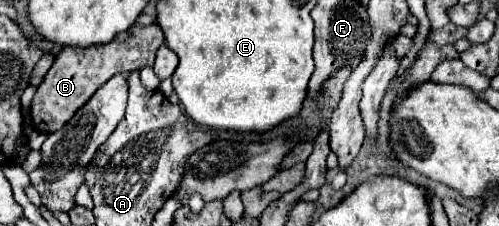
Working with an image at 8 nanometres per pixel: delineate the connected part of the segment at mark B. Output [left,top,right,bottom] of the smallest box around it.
[31,24,165,134]

